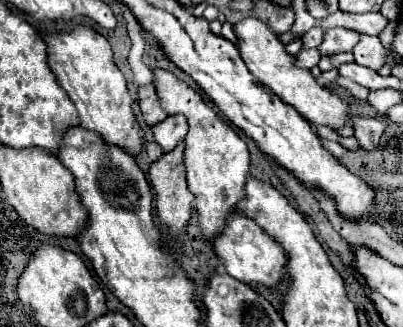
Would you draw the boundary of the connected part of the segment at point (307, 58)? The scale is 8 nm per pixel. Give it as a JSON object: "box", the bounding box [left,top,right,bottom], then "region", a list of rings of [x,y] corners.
{"box":[294,48,320,68],"region":[[[306,48],[306,50],[300,50],[296,56],[294,56],[294,60],[296,60],[296,66],[298,68],[312,68],[312,66],[316,66],[318,64],[318,60],[320,60],[320,54],[318,54],[318,50],[314,50],[314,48]]]}

